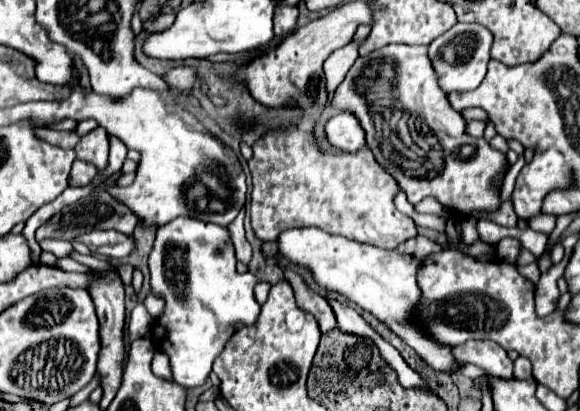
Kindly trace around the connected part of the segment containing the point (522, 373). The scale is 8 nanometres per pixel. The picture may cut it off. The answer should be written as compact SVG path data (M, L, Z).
M525 357L515 359L515 379L529 379L531 377L531 363Z

